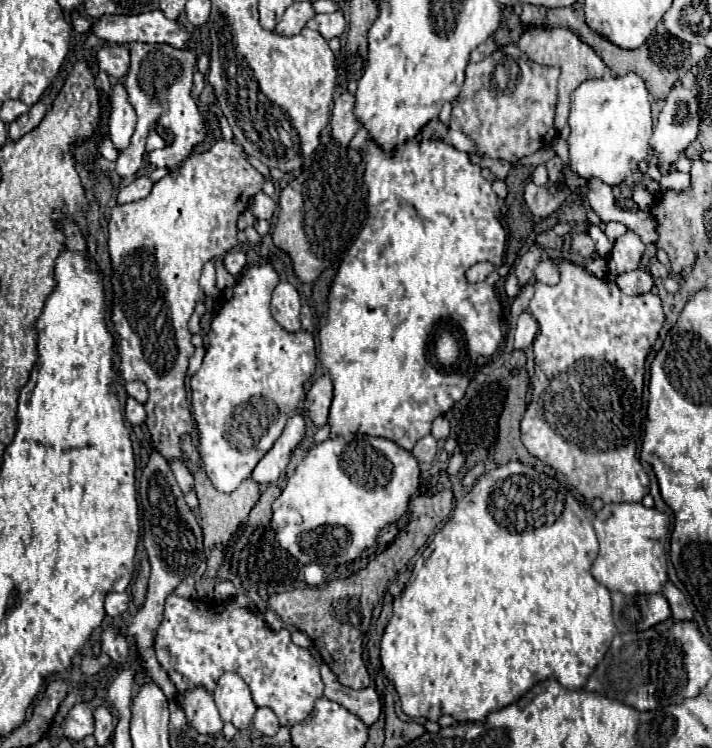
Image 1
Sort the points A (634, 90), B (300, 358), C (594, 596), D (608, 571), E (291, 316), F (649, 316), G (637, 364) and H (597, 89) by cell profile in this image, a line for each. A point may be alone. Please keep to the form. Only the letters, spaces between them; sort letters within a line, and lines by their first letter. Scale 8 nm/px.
A H
B
C
D
E
F G

